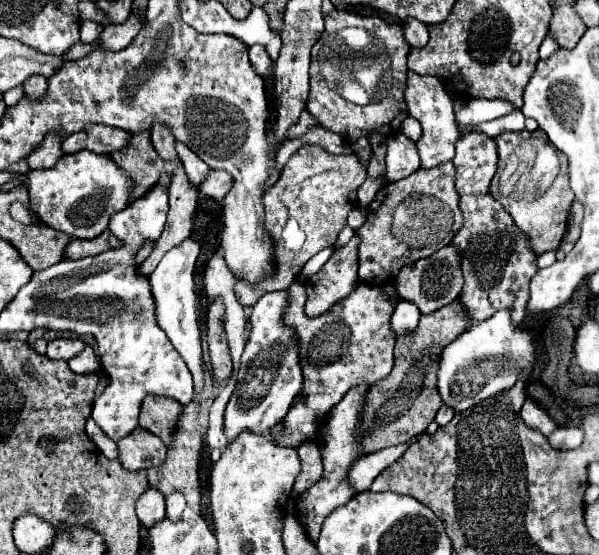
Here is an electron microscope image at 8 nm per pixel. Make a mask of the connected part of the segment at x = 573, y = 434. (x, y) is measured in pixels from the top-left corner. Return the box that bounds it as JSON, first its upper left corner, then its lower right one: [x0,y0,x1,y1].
[549,426,583,450]

